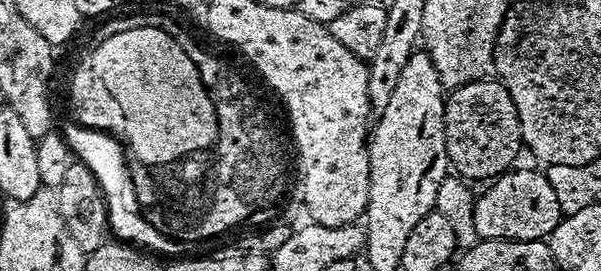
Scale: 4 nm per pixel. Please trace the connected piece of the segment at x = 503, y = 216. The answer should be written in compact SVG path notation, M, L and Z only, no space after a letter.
M512 167L505 173L499 174L486 186L487 189L475 198L473 207L473 227L477 227L480 238L506 239L509 241L542 241L551 236L553 227L563 220L565 214L561 203L557 203L557 195L553 187L549 187L549 179L546 172L535 169L519 169Z

